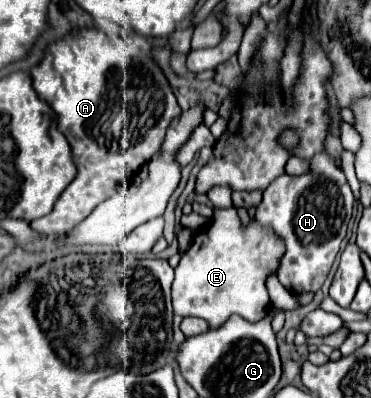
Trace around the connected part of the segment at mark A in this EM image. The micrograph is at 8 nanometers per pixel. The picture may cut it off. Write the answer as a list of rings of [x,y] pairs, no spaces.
[[[90,28],[52,44],[44,60],[36,68],[32,68],[32,86],[36,94],[54,110],[58,128],[66,136],[72,148],[74,164],[78,168],[76,178],[60,194],[52,212],[30,222],[32,230],[42,234],[70,232],[76,224],[88,218],[100,202],[112,198],[122,188],[128,188],[138,168],[158,152],[160,144],[164,142],[164,134],[170,120],[176,118],[182,110],[162,70],[150,58],[150,50],[152,46],[148,44],[148,40],[144,40],[144,36],[120,36],[118,32]]]

